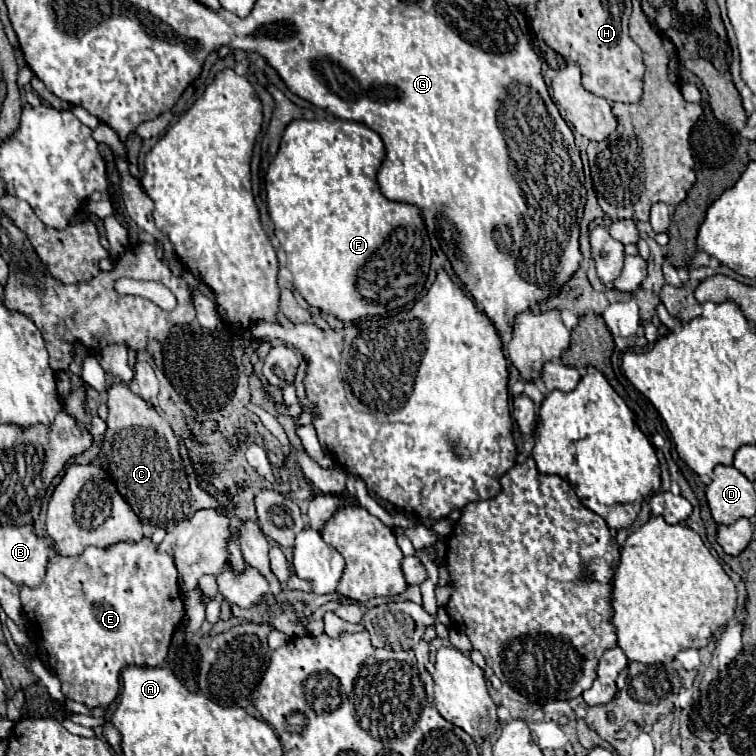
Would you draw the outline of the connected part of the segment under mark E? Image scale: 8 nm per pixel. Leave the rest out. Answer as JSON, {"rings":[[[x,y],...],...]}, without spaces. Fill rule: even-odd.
{"rings":[[[148,538],[136,544],[120,542],[104,550],[88,546],[74,558],[54,556],[38,588],[20,586],[20,602],[28,618],[28,636],[38,650],[38,658],[62,682],[64,698],[90,708],[110,706],[116,700],[120,694],[122,668],[160,666],[168,654],[174,630],[184,618],[184,600],[174,560],[170,554],[158,554],[156,544]]]}

